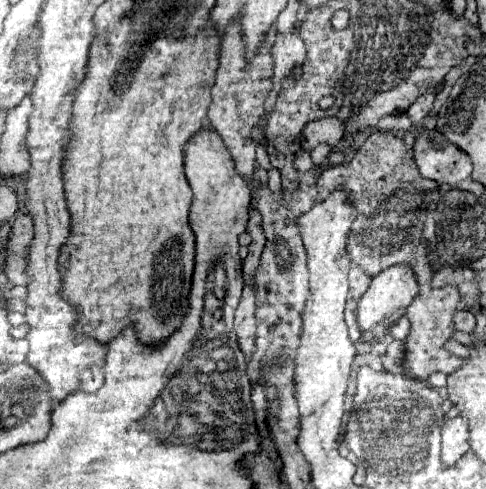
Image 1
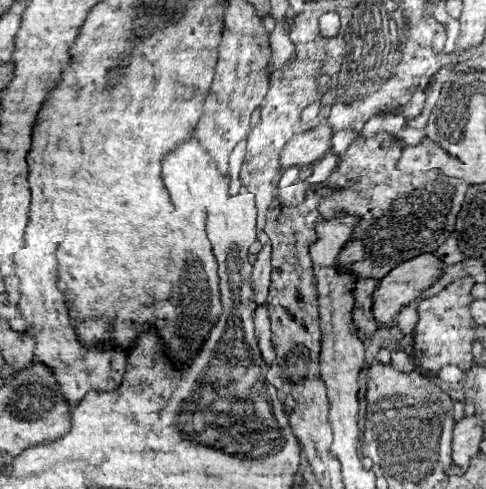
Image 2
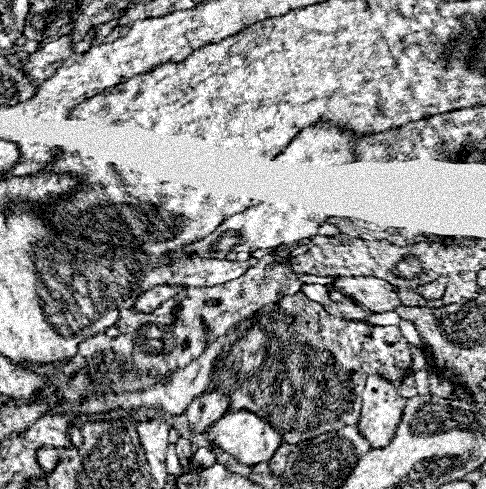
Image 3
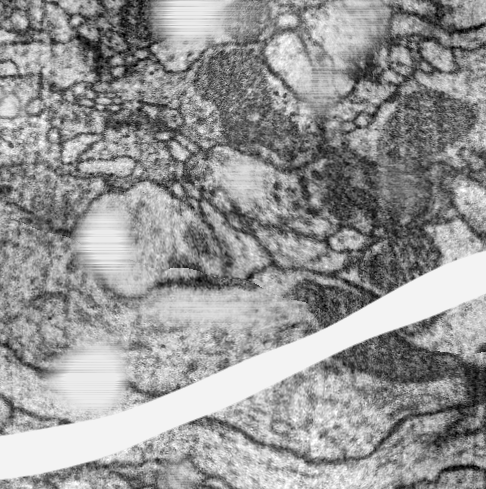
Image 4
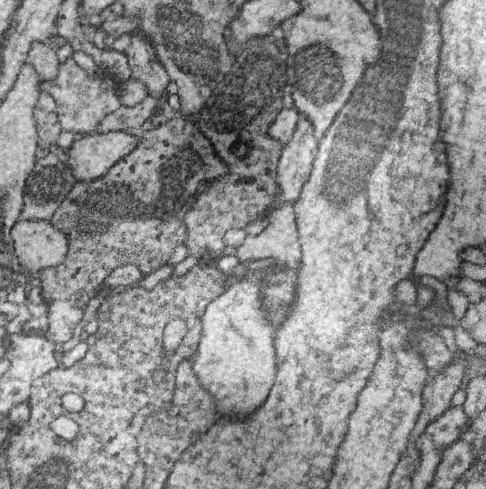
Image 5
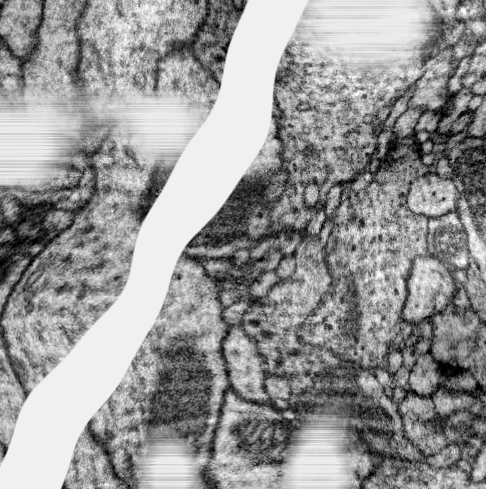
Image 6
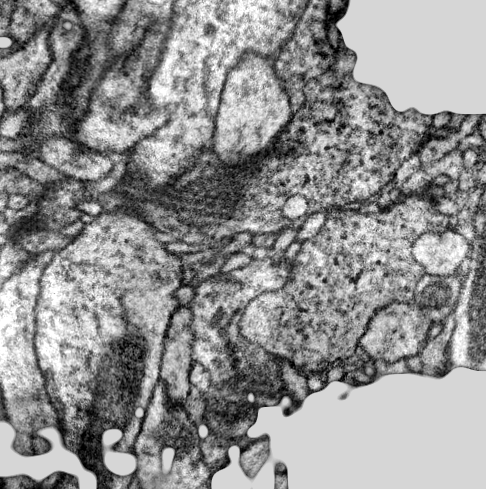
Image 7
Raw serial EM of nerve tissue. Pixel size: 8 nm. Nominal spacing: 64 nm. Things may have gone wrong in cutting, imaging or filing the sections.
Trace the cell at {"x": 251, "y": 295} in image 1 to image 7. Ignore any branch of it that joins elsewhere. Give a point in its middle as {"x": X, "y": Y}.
{"x": 198, "y": 378}

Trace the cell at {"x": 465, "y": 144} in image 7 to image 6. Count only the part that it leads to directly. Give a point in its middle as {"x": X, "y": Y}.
{"x": 456, "y": 79}

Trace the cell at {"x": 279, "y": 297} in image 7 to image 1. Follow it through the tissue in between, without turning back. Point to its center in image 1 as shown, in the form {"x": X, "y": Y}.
{"x": 391, "y": 198}

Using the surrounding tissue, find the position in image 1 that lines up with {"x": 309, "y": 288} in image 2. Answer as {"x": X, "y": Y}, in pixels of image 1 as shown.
{"x": 302, "y": 284}

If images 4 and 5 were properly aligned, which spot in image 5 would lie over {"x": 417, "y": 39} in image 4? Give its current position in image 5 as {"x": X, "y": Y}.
{"x": 84, "y": 12}

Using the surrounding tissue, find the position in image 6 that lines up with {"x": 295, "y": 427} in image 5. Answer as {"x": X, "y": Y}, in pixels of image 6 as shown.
{"x": 122, "y": 75}

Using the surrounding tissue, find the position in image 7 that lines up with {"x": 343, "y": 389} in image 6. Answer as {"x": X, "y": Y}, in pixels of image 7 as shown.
{"x": 268, "y": 387}

